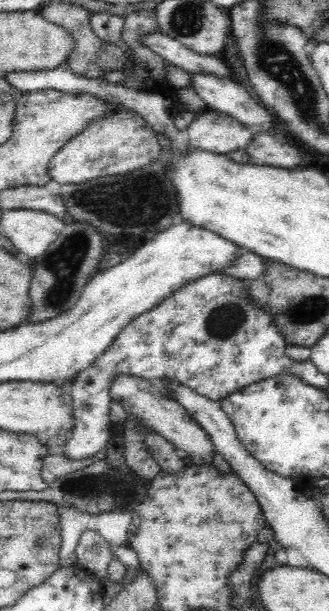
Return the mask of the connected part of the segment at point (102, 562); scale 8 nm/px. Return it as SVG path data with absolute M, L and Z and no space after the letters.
M87 529L80 536L76 546L78 565L96 577L98 582L109 579L107 571L114 557L113 550L97 531Z

